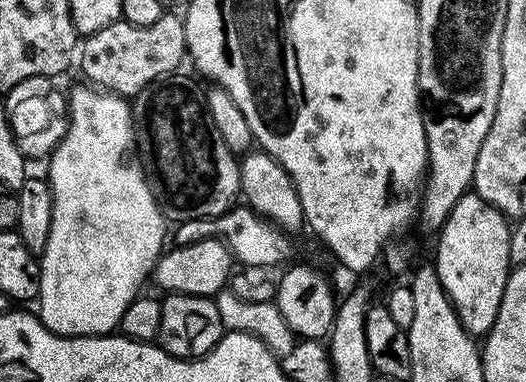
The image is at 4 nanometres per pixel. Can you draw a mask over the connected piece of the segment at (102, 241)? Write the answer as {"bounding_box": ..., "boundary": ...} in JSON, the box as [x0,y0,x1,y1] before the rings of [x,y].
{"bounding_box":[37,86,169,336],"boundary":[[[82,86],[69,92],[69,123],[66,134],[51,152],[46,161],[47,173],[45,179],[51,185],[51,194],[53,196],[53,220],[49,226],[49,242],[45,250],[41,253],[39,260],[39,295],[37,297],[37,315],[40,322],[53,334],[58,336],[106,336],[114,333],[119,326],[121,314],[136,296],[140,295],[142,286],[152,275],[155,269],[155,263],[165,251],[163,245],[163,235],[168,235],[169,224],[161,211],[160,201],[157,199],[157,192],[151,189],[149,181],[143,177],[143,172],[137,165],[131,164],[131,147],[135,144],[135,120],[131,117],[131,108],[126,99],[115,95],[114,92],[100,90],[94,86]]]}

